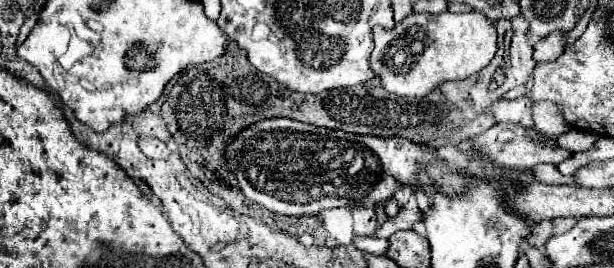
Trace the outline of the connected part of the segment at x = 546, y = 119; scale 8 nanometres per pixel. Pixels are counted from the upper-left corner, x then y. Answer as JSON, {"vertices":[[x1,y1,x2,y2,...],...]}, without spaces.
{"vertices":[[549,103,533,105,533,121,535,121,535,131,539,131,539,133,569,131,569,125,565,125,565,121,561,121,561,113,557,113,557,107,549,105]]}

